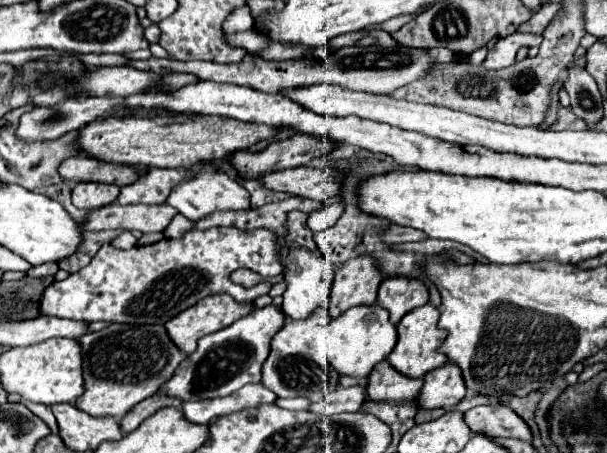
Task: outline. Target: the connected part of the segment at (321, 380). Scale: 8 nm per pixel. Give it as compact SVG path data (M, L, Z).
M318 307L318 311L304 321L286 321L286 325L274 335L270 357L266 359L262 369L264 387L274 391L278 397L306 397L312 403L320 401L326 393L334 391L338 387L340 375L336 375L336 371L332 371L330 365L316 363L312 353L314 349L310 347L316 329L326 327L328 323L330 323L330 315L322 307Z

